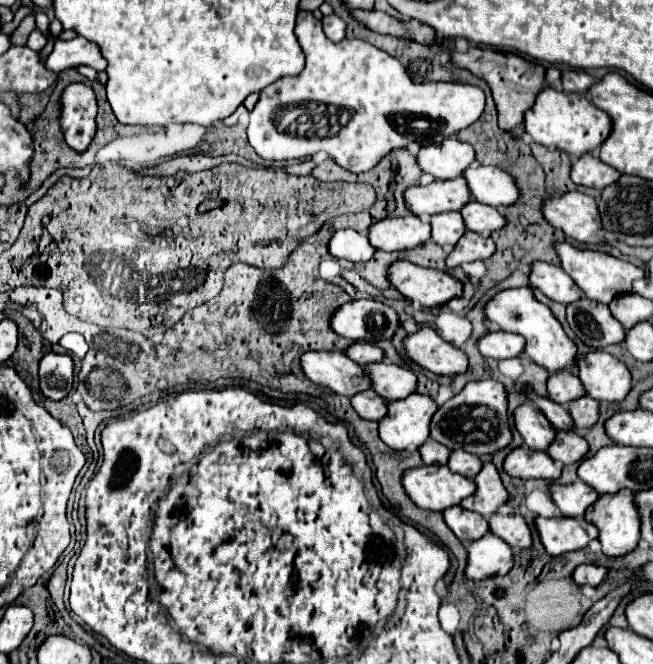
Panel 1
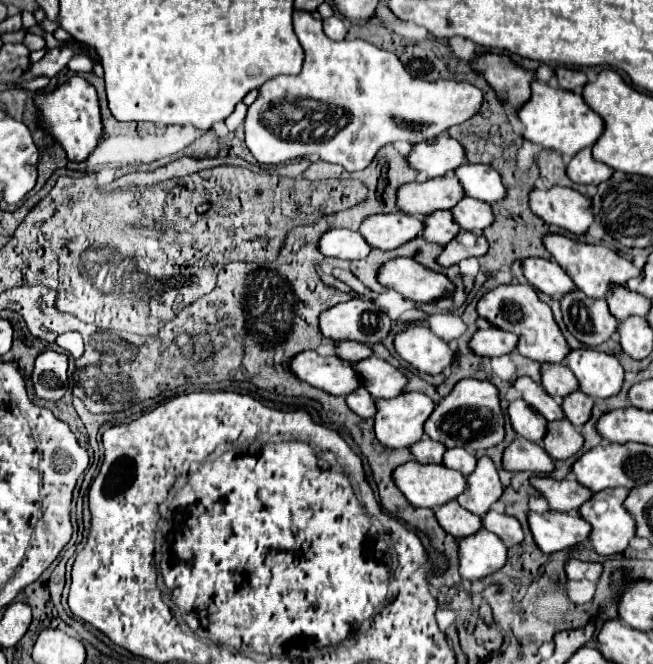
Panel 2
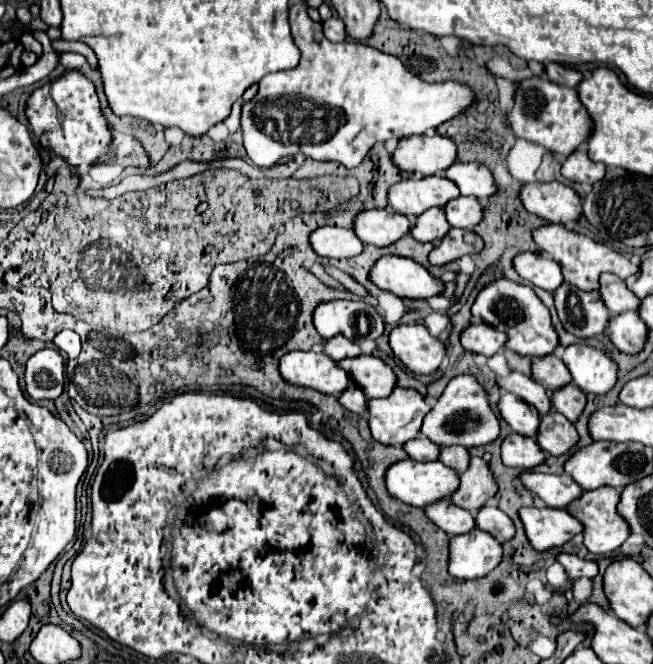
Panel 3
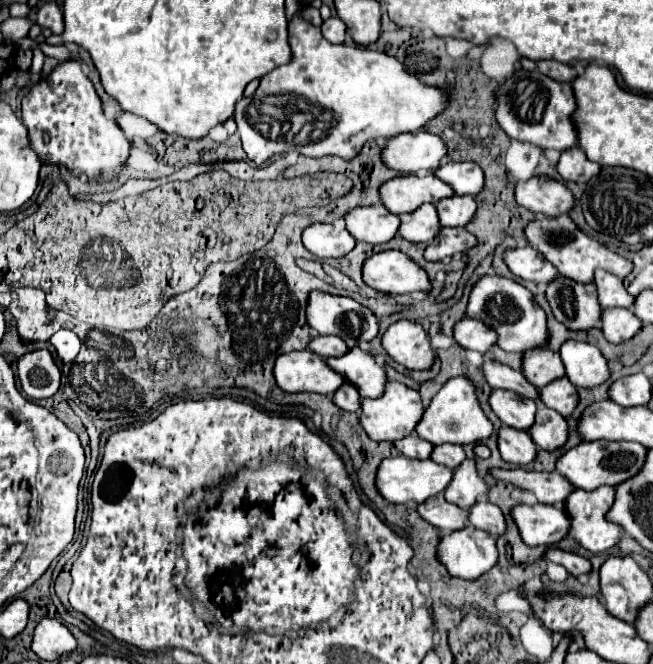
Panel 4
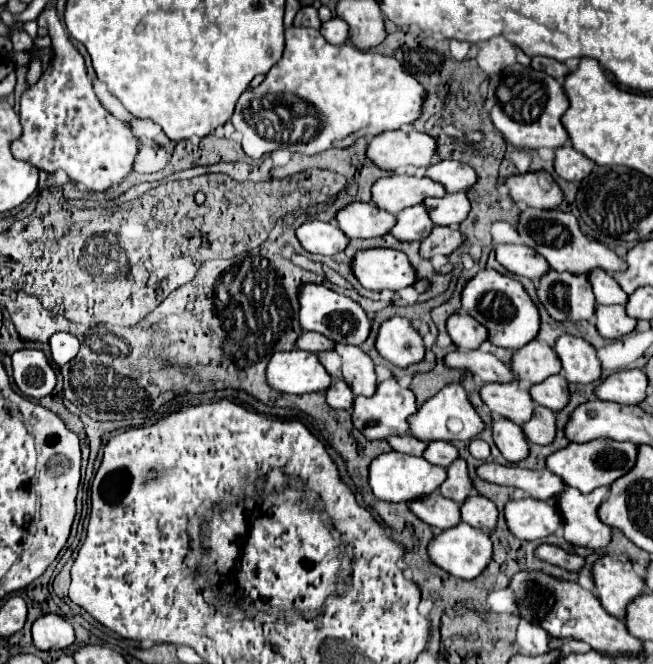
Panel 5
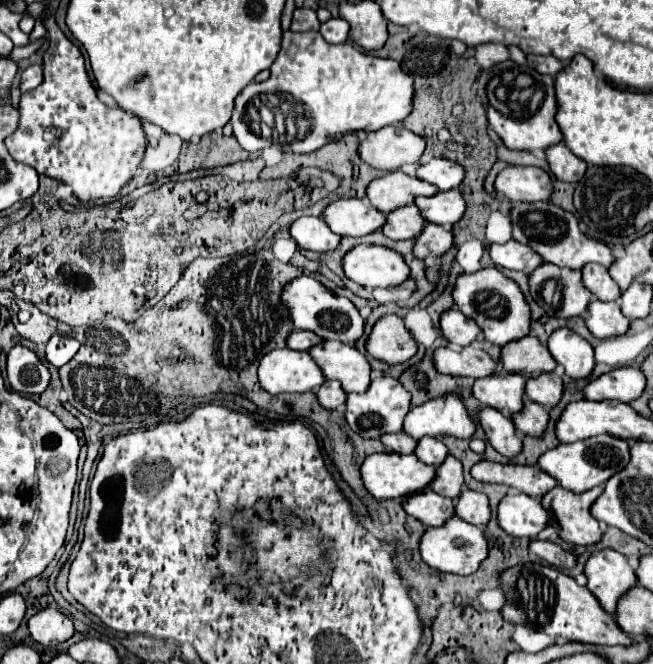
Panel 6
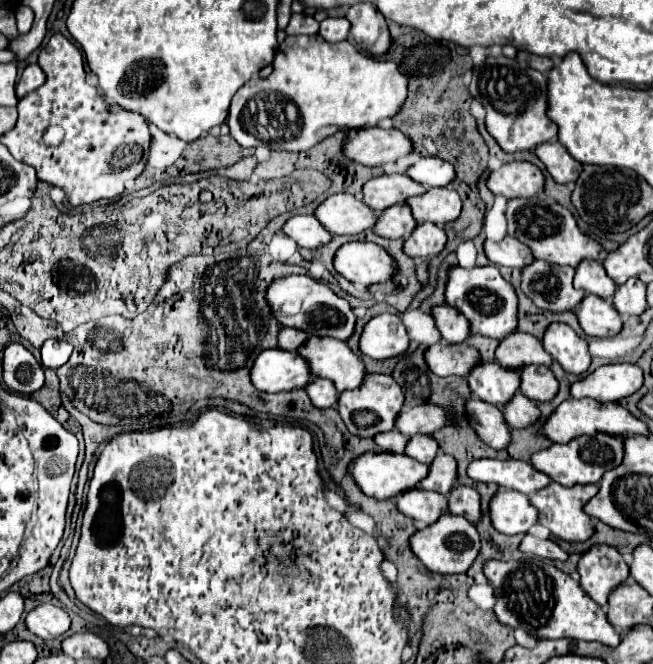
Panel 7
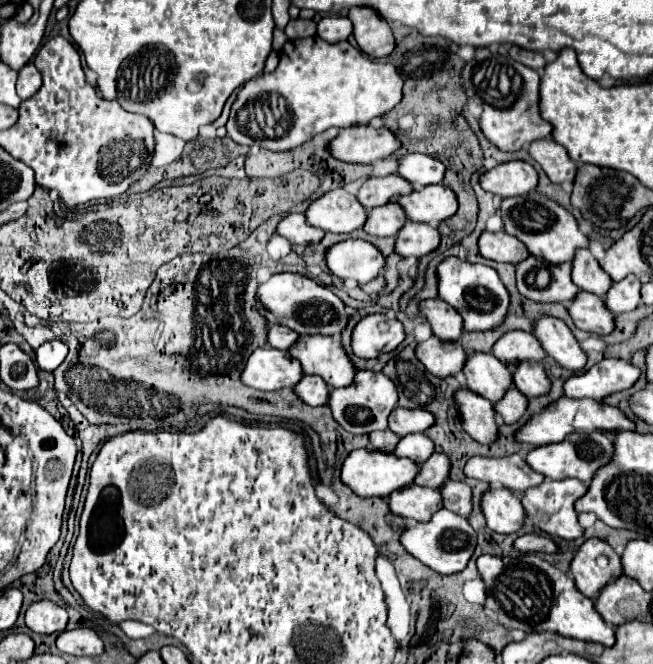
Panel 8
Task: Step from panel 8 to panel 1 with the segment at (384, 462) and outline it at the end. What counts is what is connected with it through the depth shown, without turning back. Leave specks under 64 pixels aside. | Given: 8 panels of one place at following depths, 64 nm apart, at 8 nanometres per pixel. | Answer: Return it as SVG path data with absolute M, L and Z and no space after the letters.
M420 466L412 468L402 478L406 494L418 508L444 512L458 506L464 498L476 492L474 480L468 480L448 466Z

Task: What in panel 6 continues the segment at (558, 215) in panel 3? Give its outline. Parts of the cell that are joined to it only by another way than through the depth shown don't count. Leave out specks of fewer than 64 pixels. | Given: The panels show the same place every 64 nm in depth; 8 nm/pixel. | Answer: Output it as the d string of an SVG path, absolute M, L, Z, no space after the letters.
M508 166L504 168L498 178L496 178L496 192L508 196L512 202L548 202L552 196L552 178L548 172L542 168L532 168L532 166Z

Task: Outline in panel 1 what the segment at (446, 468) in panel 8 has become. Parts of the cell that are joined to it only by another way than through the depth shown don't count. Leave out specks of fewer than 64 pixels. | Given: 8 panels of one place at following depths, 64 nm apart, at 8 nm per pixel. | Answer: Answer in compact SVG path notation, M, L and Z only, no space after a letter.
M486 462L484 468L480 470L480 476L476 476L474 482L478 488L476 496L470 496L468 500L464 500L462 508L474 510L474 512L490 518L492 514L498 512L498 508L502 504L508 502L508 490L504 488L494 464Z

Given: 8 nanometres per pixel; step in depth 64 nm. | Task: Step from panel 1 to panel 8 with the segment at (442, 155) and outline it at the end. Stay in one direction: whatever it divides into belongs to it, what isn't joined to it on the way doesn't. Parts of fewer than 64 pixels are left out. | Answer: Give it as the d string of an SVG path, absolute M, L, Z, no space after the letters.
M352 126L340 130L338 138L332 144L332 156L344 162L372 164L384 160L400 150L400 140L388 128L374 126Z

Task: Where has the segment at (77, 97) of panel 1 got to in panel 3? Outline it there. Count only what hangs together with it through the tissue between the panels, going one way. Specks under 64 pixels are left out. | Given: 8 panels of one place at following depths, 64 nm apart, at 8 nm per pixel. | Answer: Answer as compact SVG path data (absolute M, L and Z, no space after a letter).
M68 70L50 86L36 88L28 98L26 116L40 144L50 148L52 154L62 156L72 166L98 162L112 144L112 132L102 116L94 84L76 70Z

